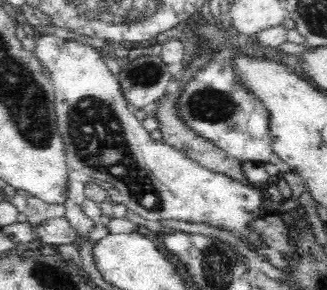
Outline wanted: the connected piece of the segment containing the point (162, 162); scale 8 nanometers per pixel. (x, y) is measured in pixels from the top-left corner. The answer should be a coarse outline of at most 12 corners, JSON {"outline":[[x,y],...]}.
{"outline":[[41,35],[71,172],[264,244],[261,190],[154,140],[88,44]]}

